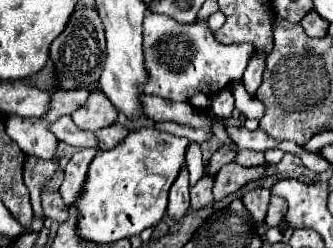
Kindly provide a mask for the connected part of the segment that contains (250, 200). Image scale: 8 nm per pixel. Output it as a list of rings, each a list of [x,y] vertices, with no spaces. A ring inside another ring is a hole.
[[[255,188],[255,190],[249,190],[241,200],[245,204],[245,208],[251,212],[251,216],[257,220],[257,222],[263,222],[265,220],[265,214],[267,214],[267,206],[269,206],[269,196],[271,192],[265,190],[265,188]]]

